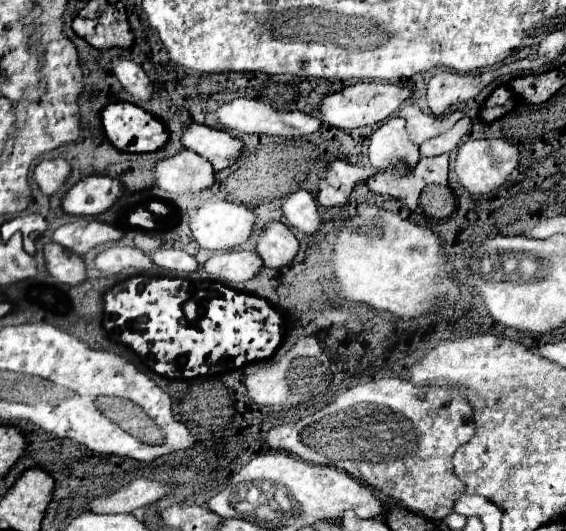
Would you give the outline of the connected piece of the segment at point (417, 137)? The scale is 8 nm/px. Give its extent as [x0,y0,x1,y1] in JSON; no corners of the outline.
[399,105,463,143]

